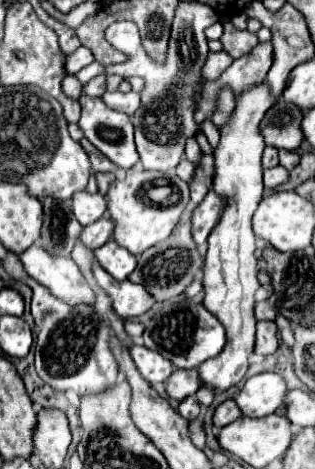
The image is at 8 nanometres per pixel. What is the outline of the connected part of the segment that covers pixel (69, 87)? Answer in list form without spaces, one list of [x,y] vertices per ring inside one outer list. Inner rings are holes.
[[[67,76],[65,80],[63,80],[63,92],[67,94],[67,96],[71,96],[71,98],[79,98],[81,96],[81,82],[75,78],[75,76]]]

